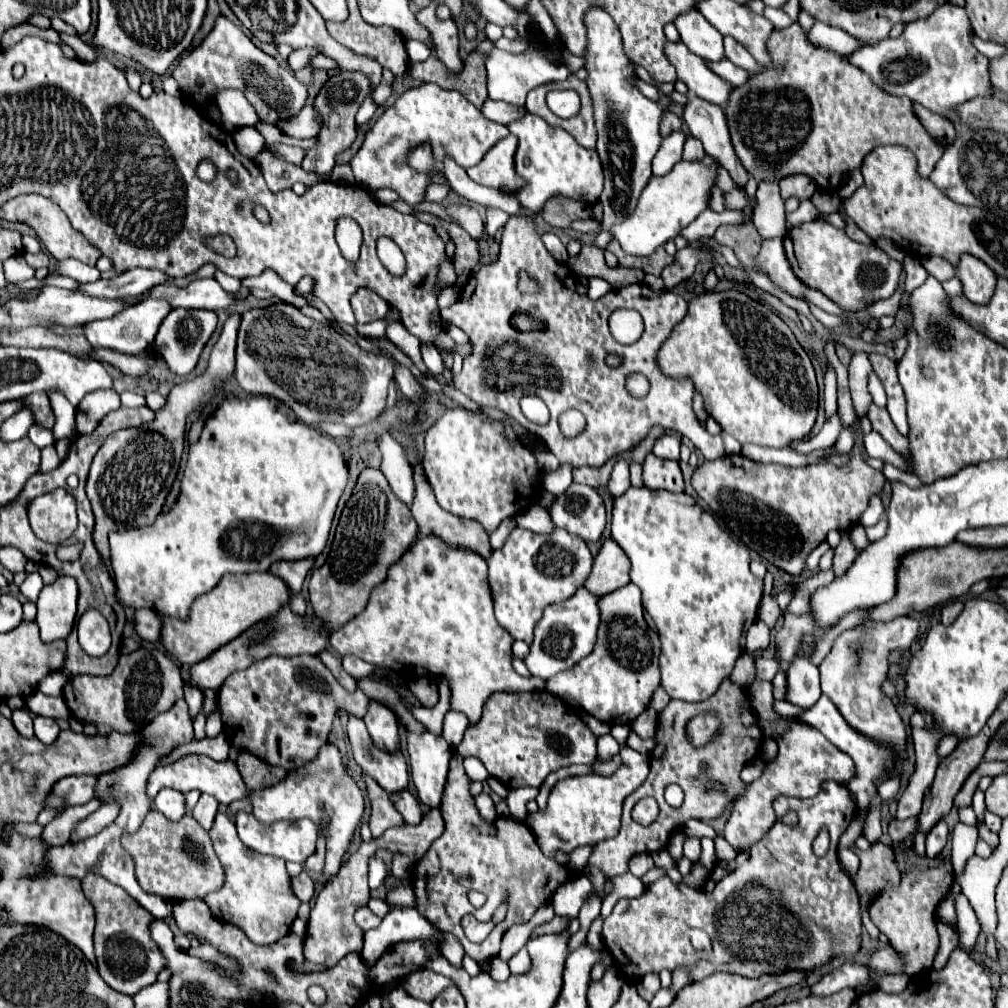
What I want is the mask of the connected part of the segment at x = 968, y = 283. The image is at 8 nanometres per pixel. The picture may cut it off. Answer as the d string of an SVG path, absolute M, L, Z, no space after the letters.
M962 254L958 260L958 266L956 266L956 272L962 282L964 296L970 302L986 304L992 298L998 276L982 260L978 260L970 254Z

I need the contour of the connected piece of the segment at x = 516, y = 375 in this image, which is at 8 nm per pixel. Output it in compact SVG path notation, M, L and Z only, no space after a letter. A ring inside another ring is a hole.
M522 206L518 214L510 216L502 232L498 260L480 266L462 286L458 302L440 310L440 316L462 328L474 346L474 352L464 360L462 372L452 376L454 388L480 406L498 408L510 414L530 434L542 438L560 464L568 462L574 468L604 466L610 458L642 442L652 426L680 432L702 452L704 460L722 458L726 454L722 436L712 438L706 428L700 426L692 410L692 380L688 376L666 376L656 364L660 346L666 342L672 328L686 316L688 302L674 292L660 296L648 290L646 298L640 284L608 292L596 302L588 296L578 296L570 284L566 290L564 282L572 282L572 276L568 268L558 264L544 248L534 220L536 214L532 214L532 210ZM522 268L530 278L540 282L538 292L528 294L518 290L518 270ZM618 308L636 310L644 318L644 334L630 346L616 342L608 328L608 318ZM518 312L542 322L542 330L516 330L510 320ZM602 352L622 356L622 368L610 370L604 364ZM628 374L642 374L648 378L650 392L644 398L628 394ZM526 394L540 396L550 408L550 422L546 426L538 426L522 414L518 402ZM570 408L576 408L586 416L586 430L580 436L566 440L558 428L558 416Z

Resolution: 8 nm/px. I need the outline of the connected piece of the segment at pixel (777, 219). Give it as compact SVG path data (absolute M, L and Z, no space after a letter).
M760 182L752 222L764 240L782 238L786 234L786 210L778 184Z

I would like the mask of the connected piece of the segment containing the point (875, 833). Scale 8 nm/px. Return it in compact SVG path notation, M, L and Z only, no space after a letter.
M880 808L870 810L870 820L868 820L868 824L864 826L862 836L866 836L872 846L874 846L874 844L878 842L878 838L882 836L882 828L880 828Z

